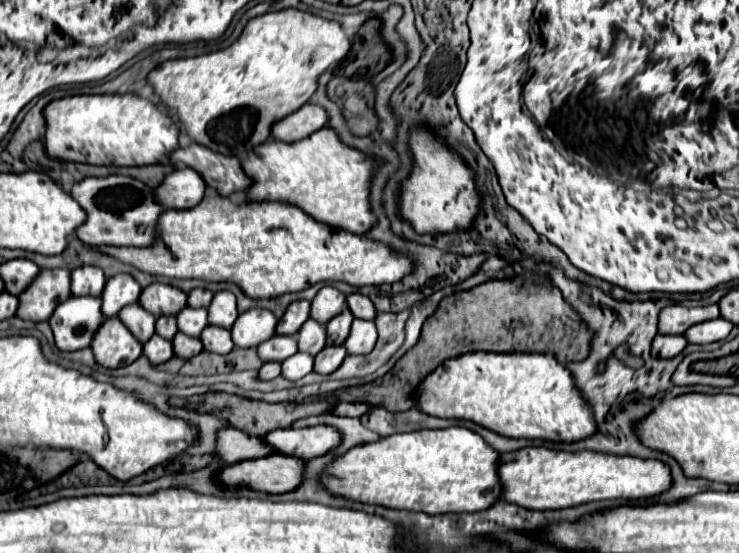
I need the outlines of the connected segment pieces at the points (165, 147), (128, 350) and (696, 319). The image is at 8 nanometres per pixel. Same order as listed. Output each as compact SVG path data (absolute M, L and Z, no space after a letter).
M133 93L125 95L75 95L51 101L43 109L45 117L45 151L51 159L137 167L153 165L167 159L177 149L179 129L167 113L163 113L149 99Z
M119 317L105 319L105 325L101 325L101 329L97 331L91 349L95 361L109 369L125 367L143 353L143 345L129 333Z
M669 305L663 307L659 313L659 333L661 335L683 335L691 325L711 321L719 317L717 305L705 305L687 309L681 305Z

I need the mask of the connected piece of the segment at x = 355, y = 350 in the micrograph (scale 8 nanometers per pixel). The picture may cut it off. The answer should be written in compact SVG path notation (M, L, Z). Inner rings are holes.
M355 319L351 325L351 333L345 341L345 349L349 355L367 355L367 353L371 353L375 341L377 341L375 323Z

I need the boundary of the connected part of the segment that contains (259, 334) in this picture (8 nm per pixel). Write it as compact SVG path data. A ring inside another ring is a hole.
M249 309L237 317L231 327L235 347L257 347L275 335L277 317L267 309Z

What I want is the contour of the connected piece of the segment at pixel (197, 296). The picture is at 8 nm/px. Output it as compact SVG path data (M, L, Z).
M193 289L189 295L187 295L187 305L189 307L207 307L213 299L213 293L207 291L207 289Z

